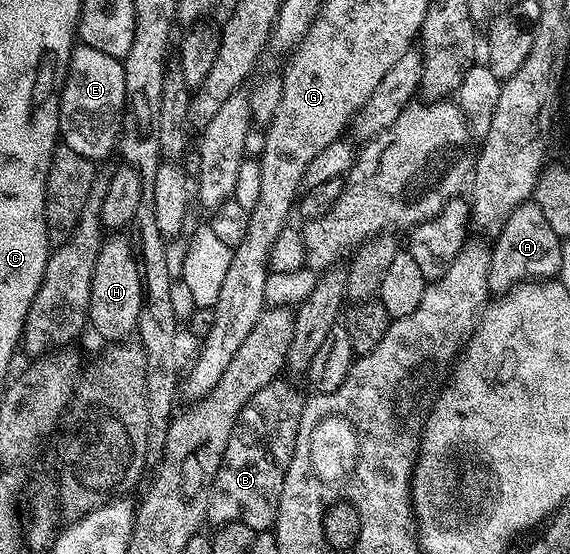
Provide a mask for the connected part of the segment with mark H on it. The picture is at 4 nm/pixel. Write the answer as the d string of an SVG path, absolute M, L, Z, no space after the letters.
M115 233L104 238L97 253L97 265L93 265L93 285L89 293L90 330L95 330L108 344L122 343L136 334L139 314L143 304L143 286L137 261L133 257L130 238Z

